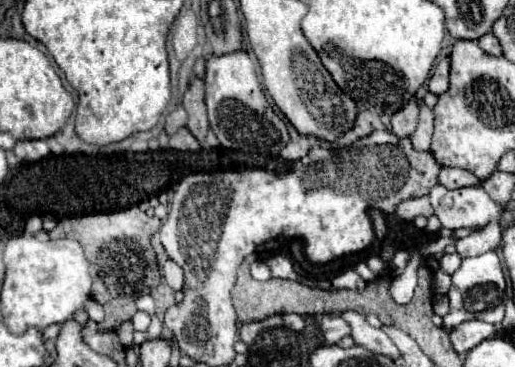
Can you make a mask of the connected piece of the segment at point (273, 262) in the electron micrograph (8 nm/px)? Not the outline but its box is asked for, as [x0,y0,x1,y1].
[265,254,299,280]

